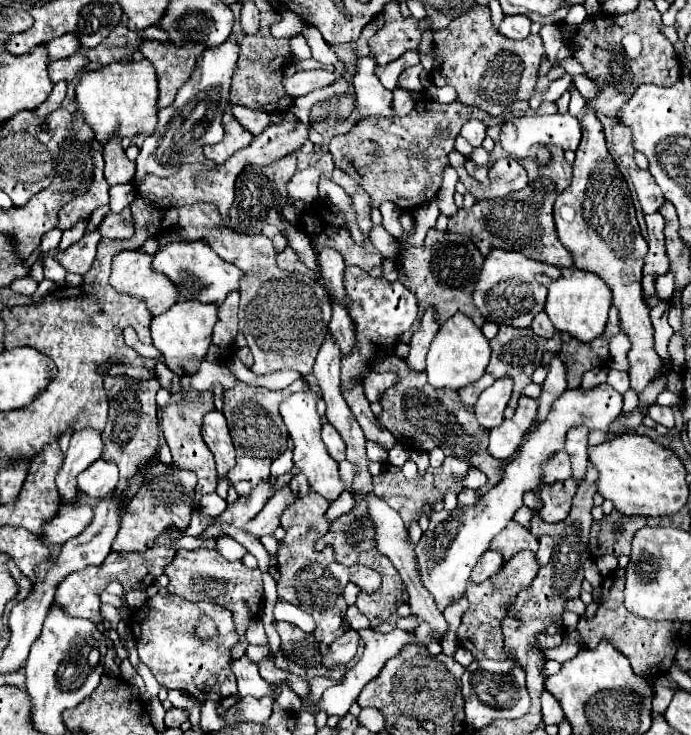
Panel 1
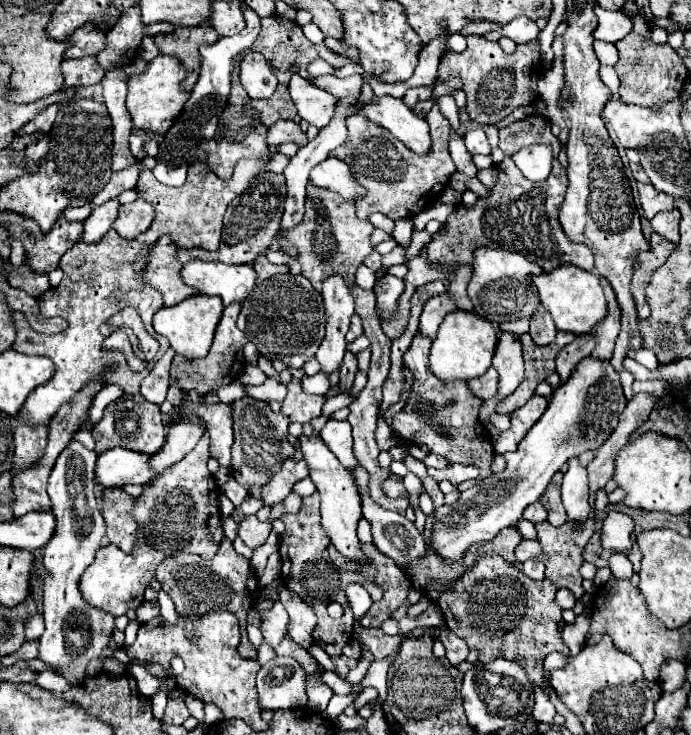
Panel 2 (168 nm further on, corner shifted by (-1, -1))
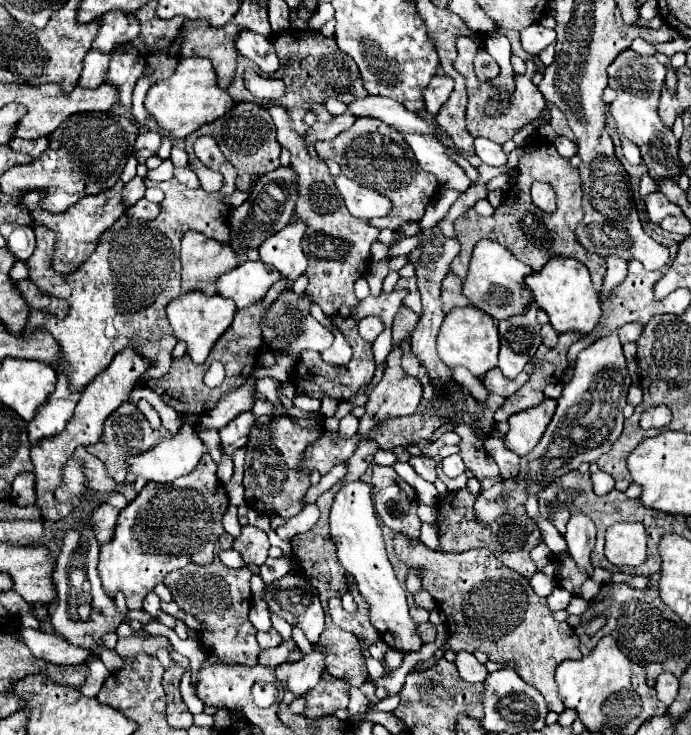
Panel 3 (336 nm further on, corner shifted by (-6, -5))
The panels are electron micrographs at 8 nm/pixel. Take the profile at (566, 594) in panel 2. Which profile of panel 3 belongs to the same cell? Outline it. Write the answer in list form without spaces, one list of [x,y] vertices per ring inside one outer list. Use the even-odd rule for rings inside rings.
[[[555,586],[553,592],[547,596],[547,604],[549,604],[549,608],[551,608],[553,612],[565,610],[567,604],[569,604],[569,600],[571,600],[571,594],[569,594],[565,588],[561,588],[561,586]]]

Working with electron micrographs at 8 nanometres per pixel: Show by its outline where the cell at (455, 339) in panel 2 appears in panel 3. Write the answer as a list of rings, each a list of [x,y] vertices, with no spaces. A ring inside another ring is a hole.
[[[473,306],[451,310],[441,324],[441,330],[437,336],[437,352],[439,352],[439,358],[443,364],[463,366],[477,378],[485,376],[485,372],[489,372],[491,368],[497,366],[499,334],[497,334],[495,320],[489,314],[485,314]]]

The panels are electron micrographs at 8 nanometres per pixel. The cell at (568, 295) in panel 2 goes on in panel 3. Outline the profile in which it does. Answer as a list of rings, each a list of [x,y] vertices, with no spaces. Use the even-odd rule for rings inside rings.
[[[557,256],[555,260],[549,260],[549,264],[545,264],[545,268],[541,268],[541,272],[529,274],[525,278],[525,284],[531,290],[537,306],[547,312],[551,326],[559,334],[561,332],[573,332],[573,330],[587,334],[595,328],[595,324],[601,318],[599,296],[591,286],[589,270],[585,268],[585,264],[581,264],[573,258]]]

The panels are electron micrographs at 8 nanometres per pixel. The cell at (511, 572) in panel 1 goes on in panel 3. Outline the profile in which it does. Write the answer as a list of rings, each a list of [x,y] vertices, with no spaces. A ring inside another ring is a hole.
[[[401,532],[395,534],[393,548],[407,568],[425,570],[423,588],[435,598],[447,616],[449,640],[443,650],[485,652],[489,660],[501,664],[515,662],[517,674],[543,694],[549,710],[565,710],[553,676],[559,662],[581,658],[579,638],[569,624],[553,620],[553,612],[549,610],[545,598],[537,596],[521,574],[505,568],[485,548],[461,554],[429,550],[423,542],[415,542]]]

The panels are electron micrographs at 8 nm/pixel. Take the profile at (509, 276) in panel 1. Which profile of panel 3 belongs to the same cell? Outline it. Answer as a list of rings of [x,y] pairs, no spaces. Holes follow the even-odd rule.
[[[479,240],[477,248],[473,250],[467,278],[463,282],[463,294],[471,300],[475,308],[487,312],[491,318],[505,320],[527,310],[531,296],[525,286],[525,276],[529,276],[531,272],[533,270],[529,266],[511,256],[501,244],[491,240]]]

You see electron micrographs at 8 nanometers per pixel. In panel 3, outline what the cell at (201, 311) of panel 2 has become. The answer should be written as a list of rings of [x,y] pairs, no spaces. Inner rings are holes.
[[[189,292],[189,296],[177,296],[167,306],[169,324],[171,324],[173,332],[175,332],[175,336],[179,340],[187,342],[187,354],[197,364],[203,364],[207,360],[215,340],[231,326],[235,312],[237,312],[237,306],[233,304],[233,300],[225,300],[219,294],[209,298],[203,292]]]

